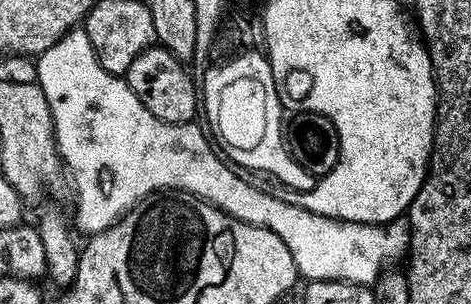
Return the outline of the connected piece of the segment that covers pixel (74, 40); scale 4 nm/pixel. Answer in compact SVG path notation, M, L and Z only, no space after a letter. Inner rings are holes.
M82 29L67 31L54 45L50 45L50 49L46 49L35 60L36 72L38 73L38 81L42 85L42 93L46 93L46 101L50 105L50 113L54 121L54 129L56 130L56 148L60 150L60 158L63 166L72 174L72 183L76 186L76 219L74 215L74 223L77 228L79 226L85 231L85 236L91 237L102 233L106 229L110 229L120 218L128 212L129 209L138 201L142 201L148 195L163 193L166 191L185 191L191 195L196 195L200 199L204 199L207 203L213 203L220 211L232 215L236 219L241 219L243 223L250 225L258 225L270 229L274 233L278 233L278 237L282 237L282 241L286 244L286 249L290 249L290 257L294 257L294 265L297 272L301 276L305 275L305 280L315 281L318 279L329 279L330 281L342 281L343 283L363 283L365 285L375 284L376 278L379 277L381 271L385 270L395 259L403 260L409 254L412 246L412 227L408 224L407 218L401 217L385 223L351 223L350 221L342 221L341 219L331 219L330 217L322 217L318 213L310 213L306 209L302 209L296 203L289 203L287 198L276 195L267 195L264 191L259 191L252 183L247 183L243 179L239 170L233 169L218 154L217 148L214 146L213 140L206 134L205 128L199 127L199 122L191 123L167 123L158 117L154 117L154 113L150 113L150 109L146 109L146 105L142 105L142 101L138 101L138 93L134 93L134 89L130 89L127 78L115 75L114 73L106 73L106 69L102 69L102 65L98 61L98 57L94 57L94 49L90 45L90 37L86 37L86 33Z

